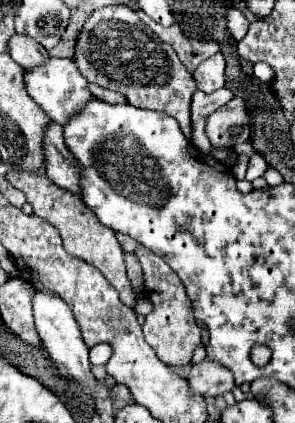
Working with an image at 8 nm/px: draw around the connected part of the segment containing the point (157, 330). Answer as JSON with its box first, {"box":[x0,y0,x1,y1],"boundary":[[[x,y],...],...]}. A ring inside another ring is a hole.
{"box":[135,246,202,366],"boundary":[[[139,246],[135,254],[143,266],[145,290],[149,290],[147,296],[153,302],[153,312],[147,314],[145,324],[143,324],[143,336],[145,336],[147,344],[157,352],[157,356],[167,366],[187,366],[187,364],[191,364],[193,350],[202,343],[202,339],[201,330],[197,330],[193,324],[187,324],[187,322],[175,324],[173,322],[173,320],[195,320],[189,298],[185,294],[185,286],[181,284],[179,276],[159,256],[151,254],[151,250]]]}

